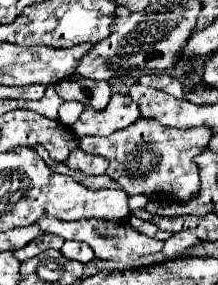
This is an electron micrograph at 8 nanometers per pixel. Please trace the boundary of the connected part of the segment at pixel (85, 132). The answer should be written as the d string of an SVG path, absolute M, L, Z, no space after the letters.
M113 94L103 112L85 108L79 120L71 126L77 138L83 136L109 136L119 128L127 128L139 118L137 104L127 94Z

